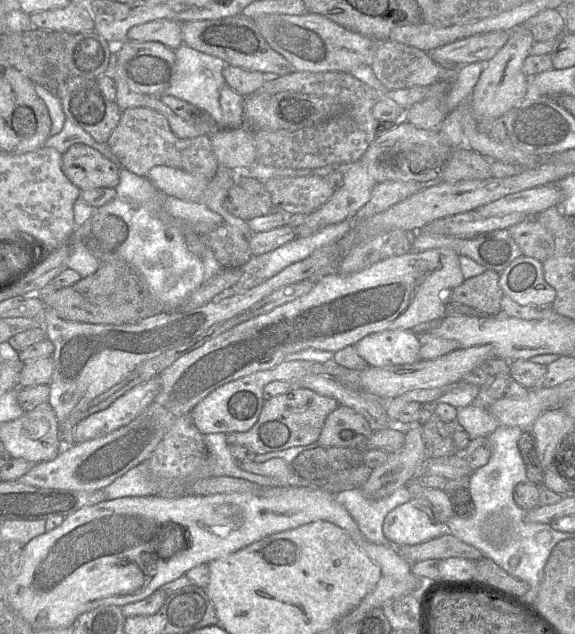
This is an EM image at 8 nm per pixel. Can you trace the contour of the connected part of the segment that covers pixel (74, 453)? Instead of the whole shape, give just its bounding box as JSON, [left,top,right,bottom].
[17,247,464,491]

